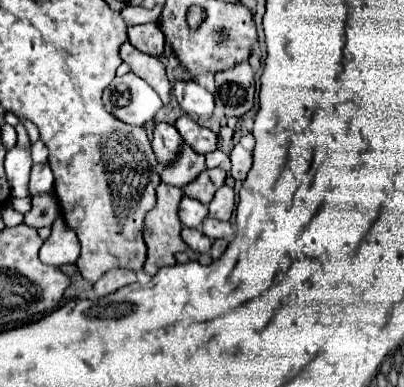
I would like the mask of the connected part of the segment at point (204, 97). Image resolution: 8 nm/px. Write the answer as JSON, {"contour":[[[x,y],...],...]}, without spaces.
{"contour":[[[177,80],[173,84],[173,94],[185,114],[205,116],[205,118],[213,114],[213,108],[215,108],[213,94],[209,90],[205,90],[203,86],[199,86],[195,80],[187,80],[187,82]]]}

